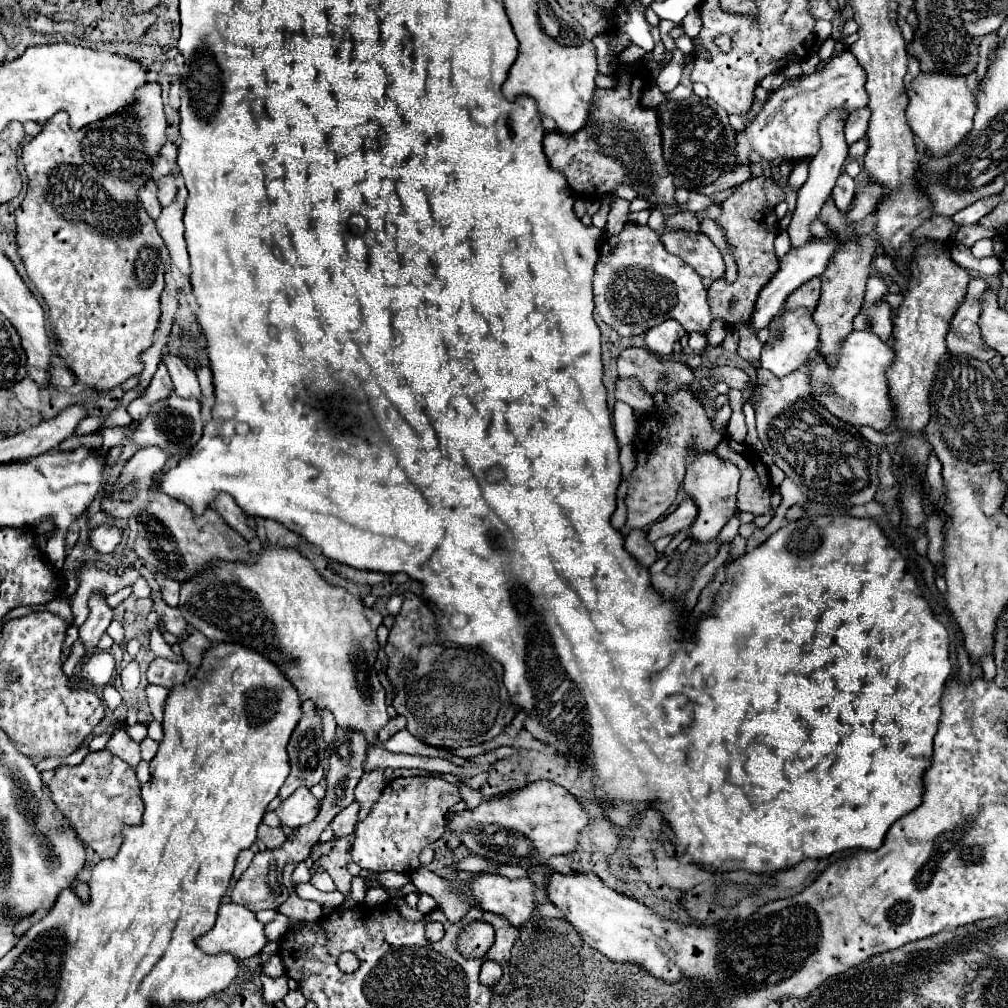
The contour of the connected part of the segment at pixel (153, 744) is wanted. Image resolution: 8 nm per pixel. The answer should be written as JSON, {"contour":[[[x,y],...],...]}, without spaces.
{"contour":[[[145,737],[141,741],[141,757],[143,757],[143,761],[151,761],[155,757],[155,753],[157,753],[157,747],[159,747],[157,741],[153,741],[151,737]]]}

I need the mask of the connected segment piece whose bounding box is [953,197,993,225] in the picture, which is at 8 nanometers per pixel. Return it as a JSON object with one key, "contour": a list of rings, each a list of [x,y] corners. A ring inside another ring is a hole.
{"contour":[[[985,197],[985,199],[975,201],[975,203],[969,205],[967,209],[959,211],[959,213],[953,217],[953,221],[955,221],[957,225],[973,225],[973,223],[977,223],[983,215],[987,215],[991,209],[993,209],[993,197]]]}

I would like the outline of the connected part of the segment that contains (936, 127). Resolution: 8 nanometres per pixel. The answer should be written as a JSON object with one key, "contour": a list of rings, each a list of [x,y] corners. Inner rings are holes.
{"contour":[[[919,73],[909,87],[907,123],[911,131],[925,143],[931,155],[941,157],[955,149],[973,129],[975,111],[975,97],[967,87],[965,77],[953,77],[947,73]]]}

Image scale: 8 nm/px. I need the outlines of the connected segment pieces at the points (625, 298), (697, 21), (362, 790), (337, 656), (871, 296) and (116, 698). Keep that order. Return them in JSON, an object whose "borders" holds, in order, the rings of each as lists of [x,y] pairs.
{"borders":[[[[625,223],[623,231],[605,237],[599,245],[599,257],[593,275],[595,311],[621,337],[643,335],[653,325],[677,319],[685,331],[707,333],[711,325],[707,287],[703,279],[679,257],[665,251],[659,235],[647,225]]],[[[693,9],[685,19],[683,19],[683,29],[687,33],[687,37],[693,41],[695,45],[695,39],[699,37],[699,31],[701,31],[701,15],[697,9]]],[[[373,769],[373,771],[367,771],[357,787],[355,787],[355,801],[361,803],[361,811],[359,811],[359,821],[365,819],[371,811],[371,805],[379,799],[381,795],[381,789],[385,787],[385,775],[383,775],[383,769]]],[[[273,543],[261,547],[263,549],[255,555],[253,563],[215,561],[197,577],[183,581],[179,609],[185,621],[201,631],[211,643],[231,641],[263,653],[279,665],[279,669],[295,685],[301,699],[313,699],[317,709],[329,709],[339,727],[363,729],[367,743],[373,745],[379,729],[389,721],[385,689],[375,671],[375,649],[379,649],[375,631],[383,617],[347,589],[329,585],[317,573],[313,563],[295,547],[279,547]]],[[[873,275],[867,283],[867,293],[865,293],[865,307],[871,305],[875,299],[887,295],[887,283],[881,275]]],[[[107,685],[107,687],[103,689],[103,701],[107,703],[107,707],[117,709],[119,703],[121,703],[121,695],[119,695],[119,691],[117,691],[113,685]]]]}

